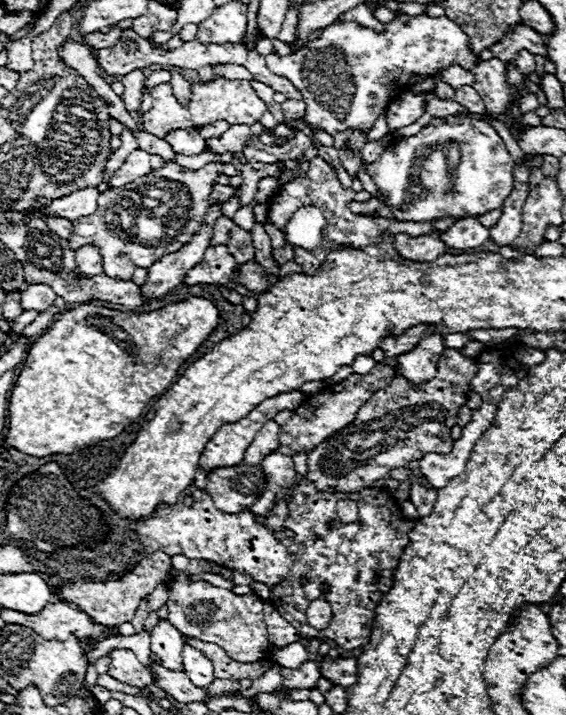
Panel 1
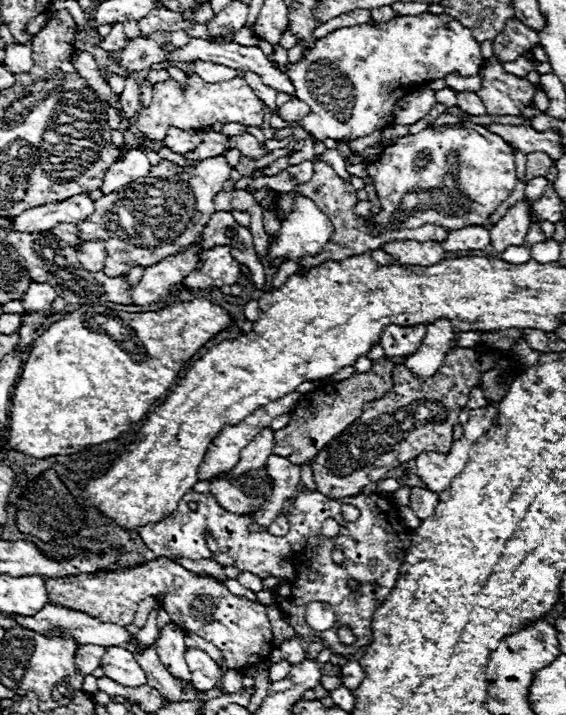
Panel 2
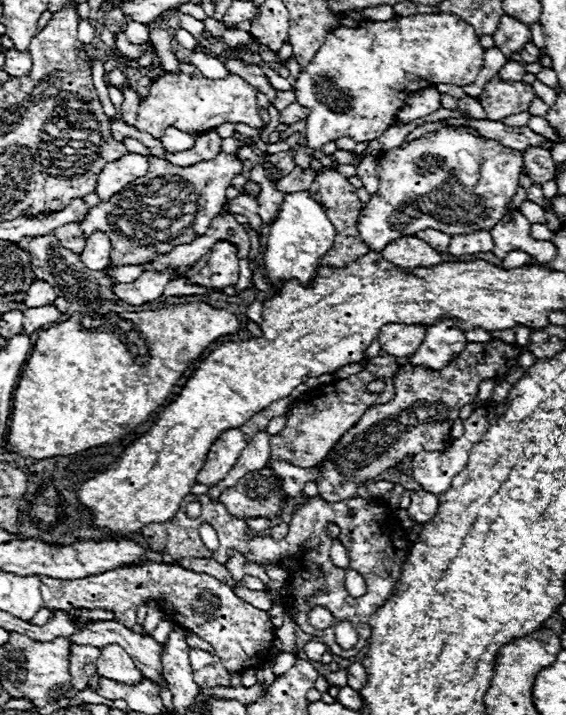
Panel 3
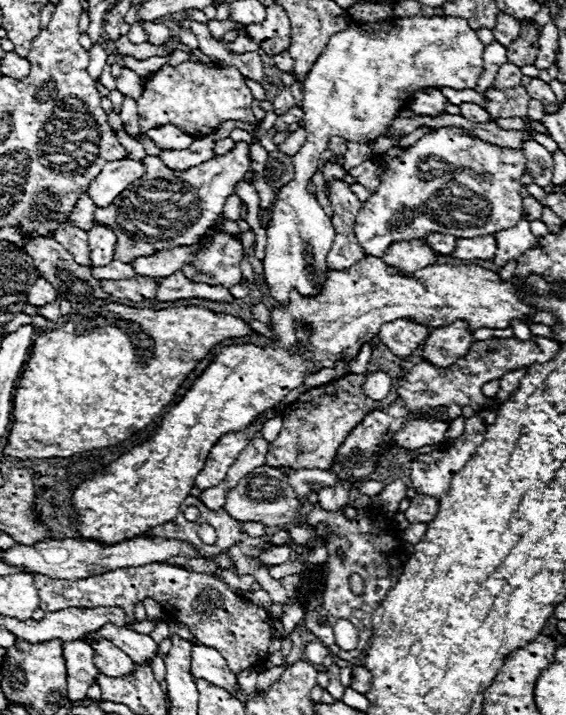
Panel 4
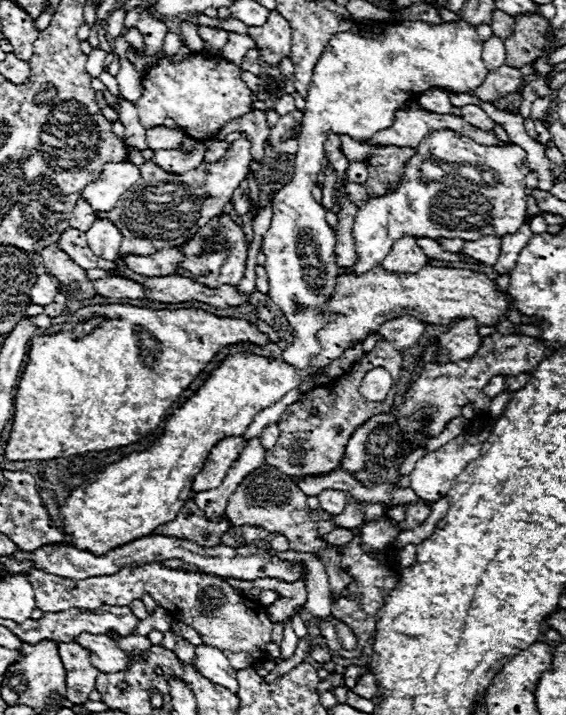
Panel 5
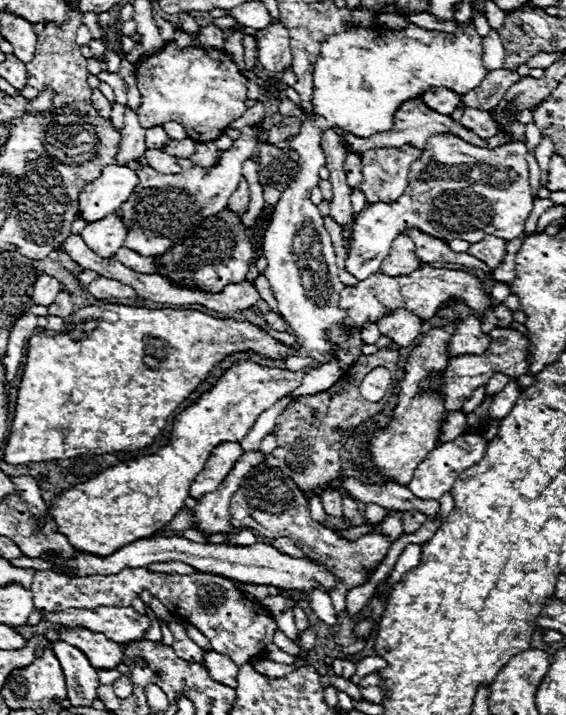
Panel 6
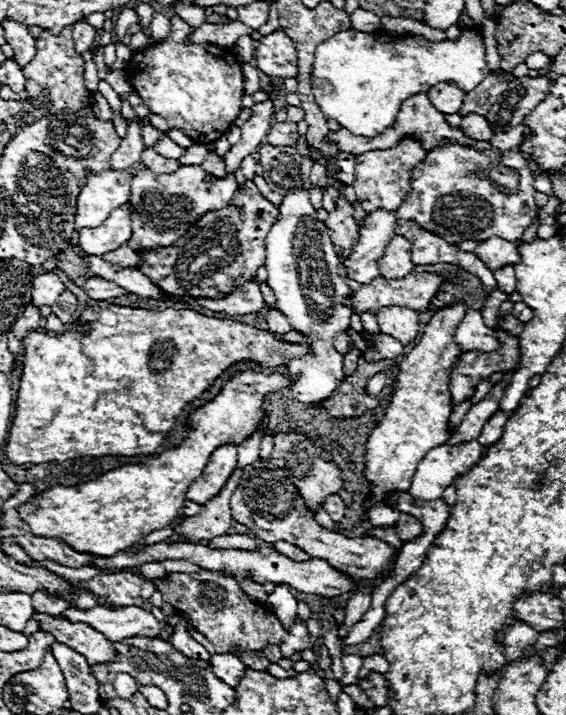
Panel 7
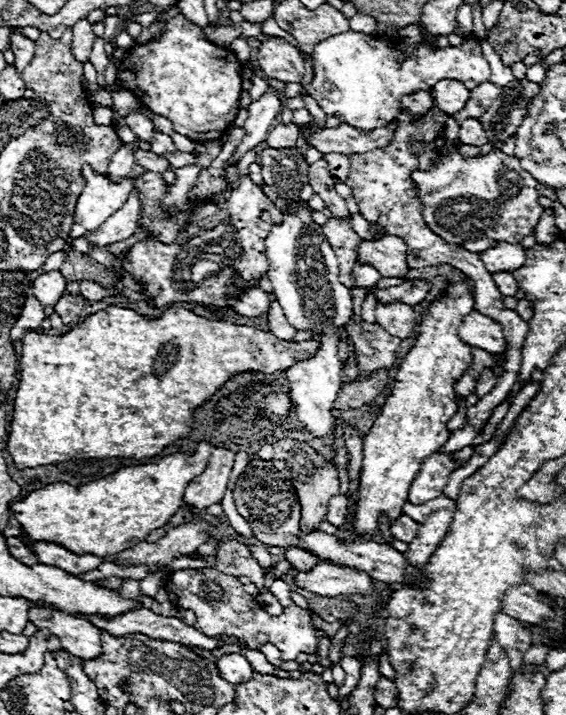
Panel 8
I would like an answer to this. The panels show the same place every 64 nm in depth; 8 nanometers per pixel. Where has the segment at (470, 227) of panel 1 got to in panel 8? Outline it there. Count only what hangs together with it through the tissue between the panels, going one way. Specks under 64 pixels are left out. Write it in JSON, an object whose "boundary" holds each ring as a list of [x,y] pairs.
{"boundary":[[[500,242],[496,248],[480,252],[480,258],[486,270],[490,270],[492,274],[494,272],[514,272],[524,264],[526,252],[522,246],[510,246],[508,242]]]}

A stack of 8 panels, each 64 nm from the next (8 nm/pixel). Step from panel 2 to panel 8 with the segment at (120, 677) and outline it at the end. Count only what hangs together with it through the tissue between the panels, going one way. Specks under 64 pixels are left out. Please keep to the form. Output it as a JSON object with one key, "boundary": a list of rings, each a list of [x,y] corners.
{"boundary":[[[34,606],[30,608],[28,620],[36,628],[48,628],[52,634],[60,638],[64,650],[82,660],[96,658],[102,652],[100,630],[96,626],[90,626],[90,622],[82,618],[74,618],[58,610],[38,610]]]}

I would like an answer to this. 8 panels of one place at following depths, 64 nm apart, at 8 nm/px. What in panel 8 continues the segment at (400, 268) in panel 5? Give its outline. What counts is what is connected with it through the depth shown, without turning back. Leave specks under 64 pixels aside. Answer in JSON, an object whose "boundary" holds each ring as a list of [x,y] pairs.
{"boundary":[[[384,236],[380,240],[360,240],[358,260],[370,262],[382,276],[406,276],[406,244],[396,236]]]}

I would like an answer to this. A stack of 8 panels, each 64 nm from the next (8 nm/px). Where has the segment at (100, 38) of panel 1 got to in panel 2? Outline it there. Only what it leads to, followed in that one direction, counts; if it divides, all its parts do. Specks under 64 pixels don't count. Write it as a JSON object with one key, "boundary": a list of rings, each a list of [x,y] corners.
{"boundary":[[[120,24],[112,26],[112,32],[108,34],[106,40],[102,40],[102,48],[104,50],[122,50],[122,46],[126,44],[126,36],[124,36],[124,28]]]}

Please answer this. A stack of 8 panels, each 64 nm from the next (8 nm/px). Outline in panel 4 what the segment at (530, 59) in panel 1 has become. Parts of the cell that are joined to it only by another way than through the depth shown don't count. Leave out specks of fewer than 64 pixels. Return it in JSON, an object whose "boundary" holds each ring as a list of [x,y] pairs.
{"boundary":[[[506,62],[506,64],[500,66],[500,70],[498,70],[498,74],[496,74],[496,78],[494,78],[494,82],[492,82],[490,88],[494,88],[494,90],[506,90],[506,88],[520,86],[520,78],[522,78],[520,68]]]}

